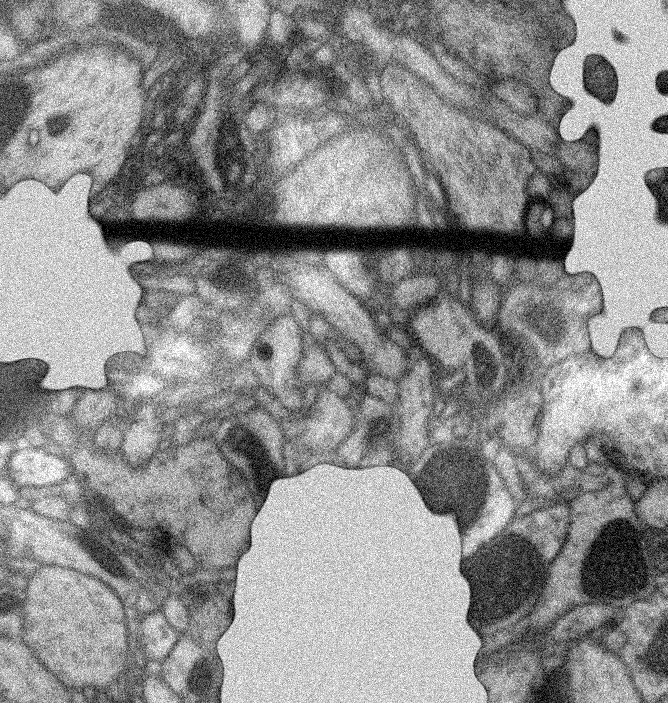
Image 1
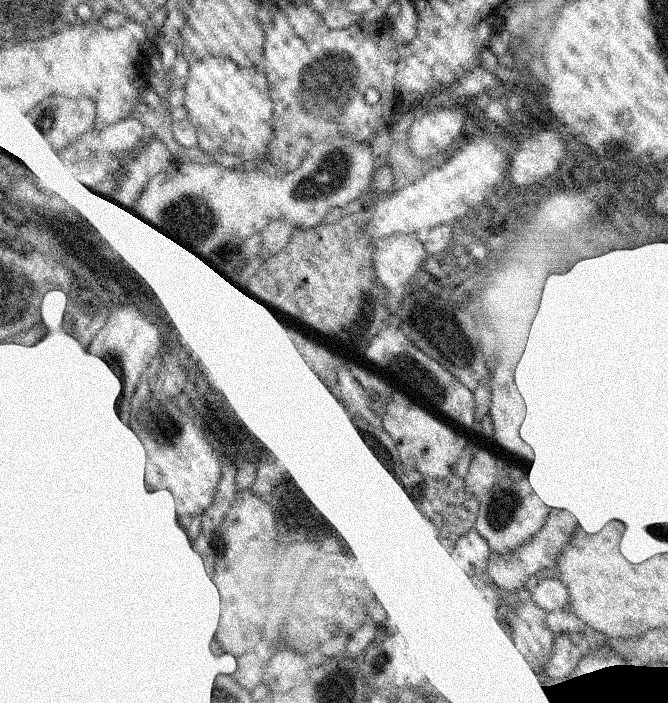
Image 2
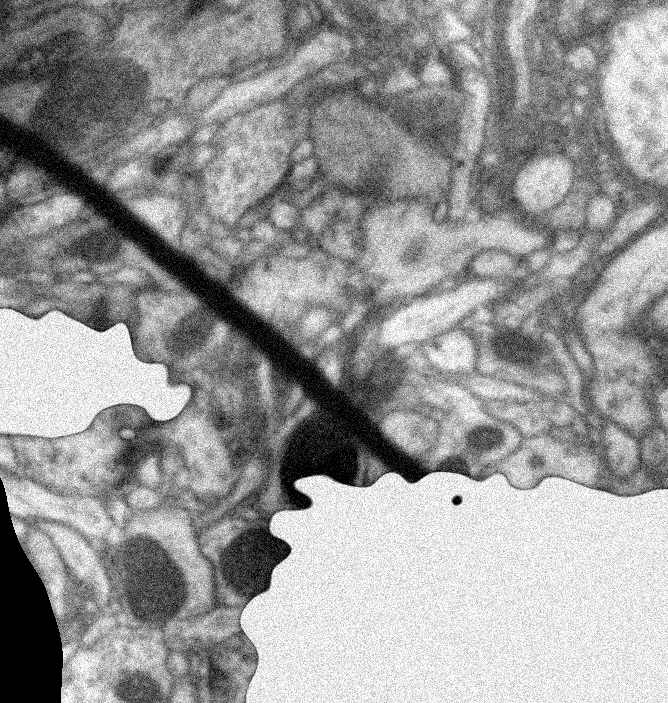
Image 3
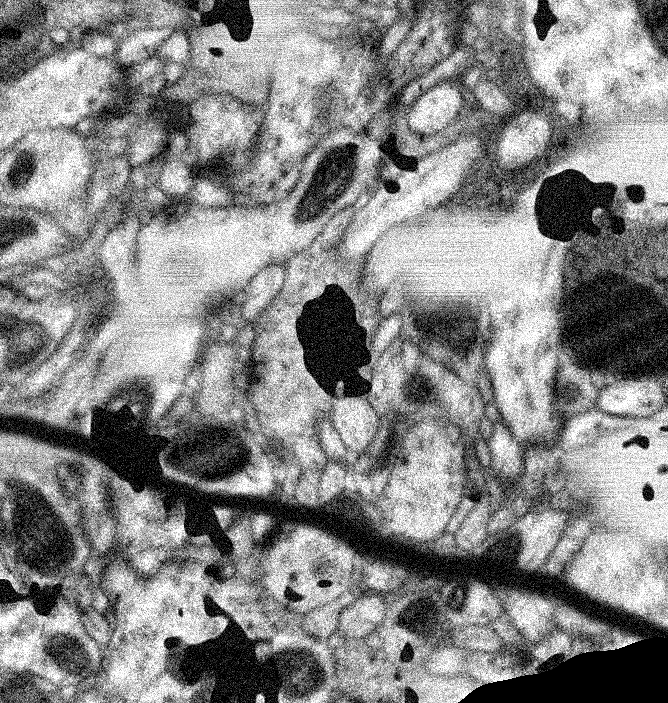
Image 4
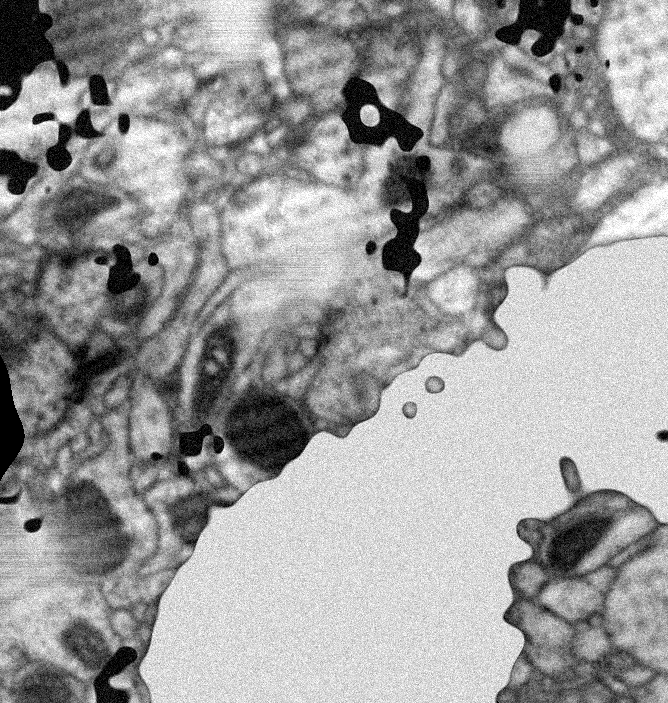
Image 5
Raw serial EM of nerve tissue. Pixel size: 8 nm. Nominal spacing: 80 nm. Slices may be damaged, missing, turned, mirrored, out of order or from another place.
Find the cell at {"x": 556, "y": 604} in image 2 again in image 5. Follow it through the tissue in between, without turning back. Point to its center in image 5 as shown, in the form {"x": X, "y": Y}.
{"x": 593, "y": 645}

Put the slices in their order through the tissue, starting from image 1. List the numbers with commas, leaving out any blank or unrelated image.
1, 3, 5, 4, 2

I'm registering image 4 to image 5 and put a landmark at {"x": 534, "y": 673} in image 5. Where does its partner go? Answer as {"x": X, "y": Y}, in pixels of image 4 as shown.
{"x": 497, "y": 614}

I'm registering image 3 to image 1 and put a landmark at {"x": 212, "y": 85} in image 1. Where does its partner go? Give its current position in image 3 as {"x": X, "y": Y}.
{"x": 518, "y": 62}

